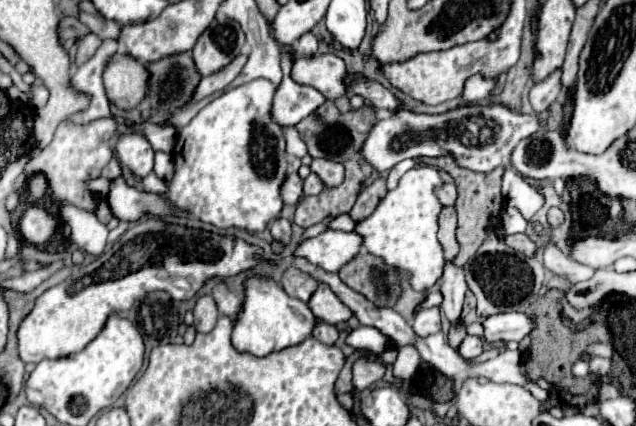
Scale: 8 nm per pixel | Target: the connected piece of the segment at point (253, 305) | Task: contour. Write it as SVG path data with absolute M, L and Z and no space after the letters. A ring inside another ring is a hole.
M248 275L244 281L244 301L242 311L234 319L232 329L232 345L238 351L250 351L258 357L268 355L272 351L284 349L288 345L296 345L310 337L314 315L306 303L300 299L292 299L284 293L284 289L272 277Z

